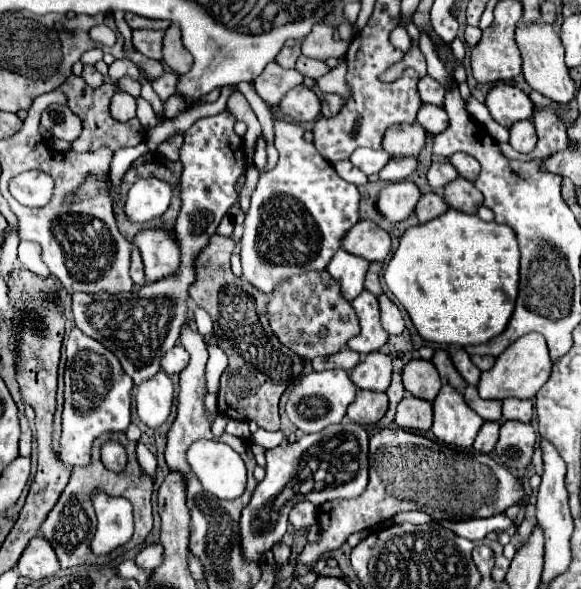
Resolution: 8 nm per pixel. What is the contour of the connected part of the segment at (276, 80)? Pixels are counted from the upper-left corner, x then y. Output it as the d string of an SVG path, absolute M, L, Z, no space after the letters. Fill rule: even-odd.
M276 62L268 64L264 72L254 80L254 88L258 96L268 102L270 106L278 106L278 102L284 98L284 94L296 86L300 86L304 76L298 70L286 70L280 68Z

